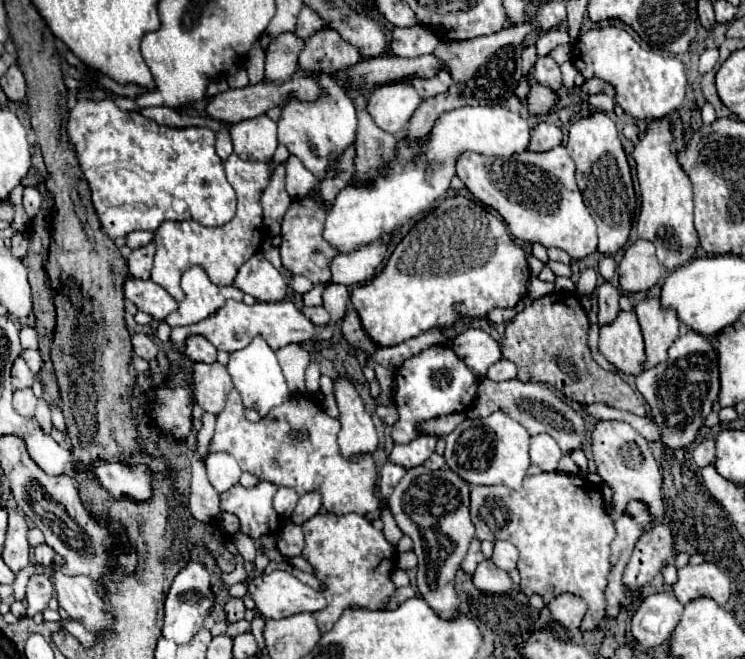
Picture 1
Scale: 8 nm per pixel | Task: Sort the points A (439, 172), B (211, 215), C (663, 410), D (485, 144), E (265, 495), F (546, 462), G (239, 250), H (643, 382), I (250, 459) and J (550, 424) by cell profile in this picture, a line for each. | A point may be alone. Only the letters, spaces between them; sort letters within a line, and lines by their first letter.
A D
B
C H
E
F
G
I
J

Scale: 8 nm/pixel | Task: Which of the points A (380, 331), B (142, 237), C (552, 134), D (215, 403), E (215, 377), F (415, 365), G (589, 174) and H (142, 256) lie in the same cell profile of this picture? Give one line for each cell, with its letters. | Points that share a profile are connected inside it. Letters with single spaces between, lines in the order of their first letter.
A
B
C
D E
F
G
H

